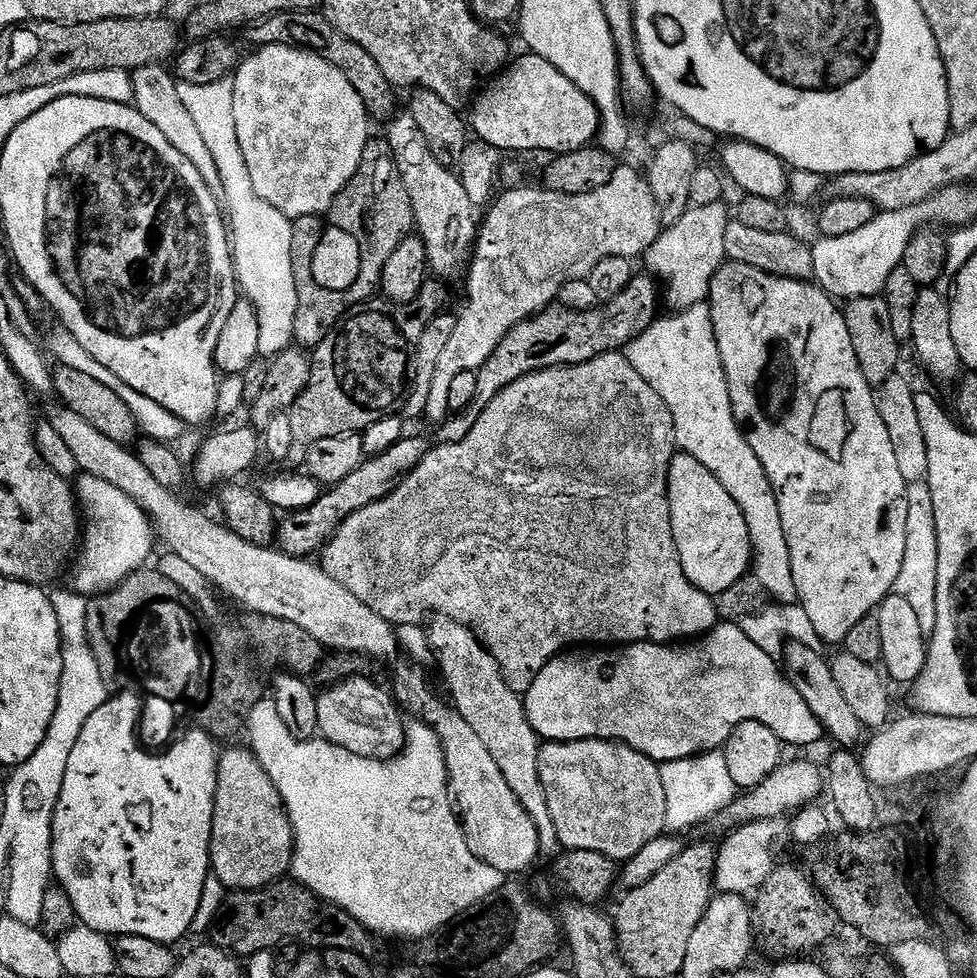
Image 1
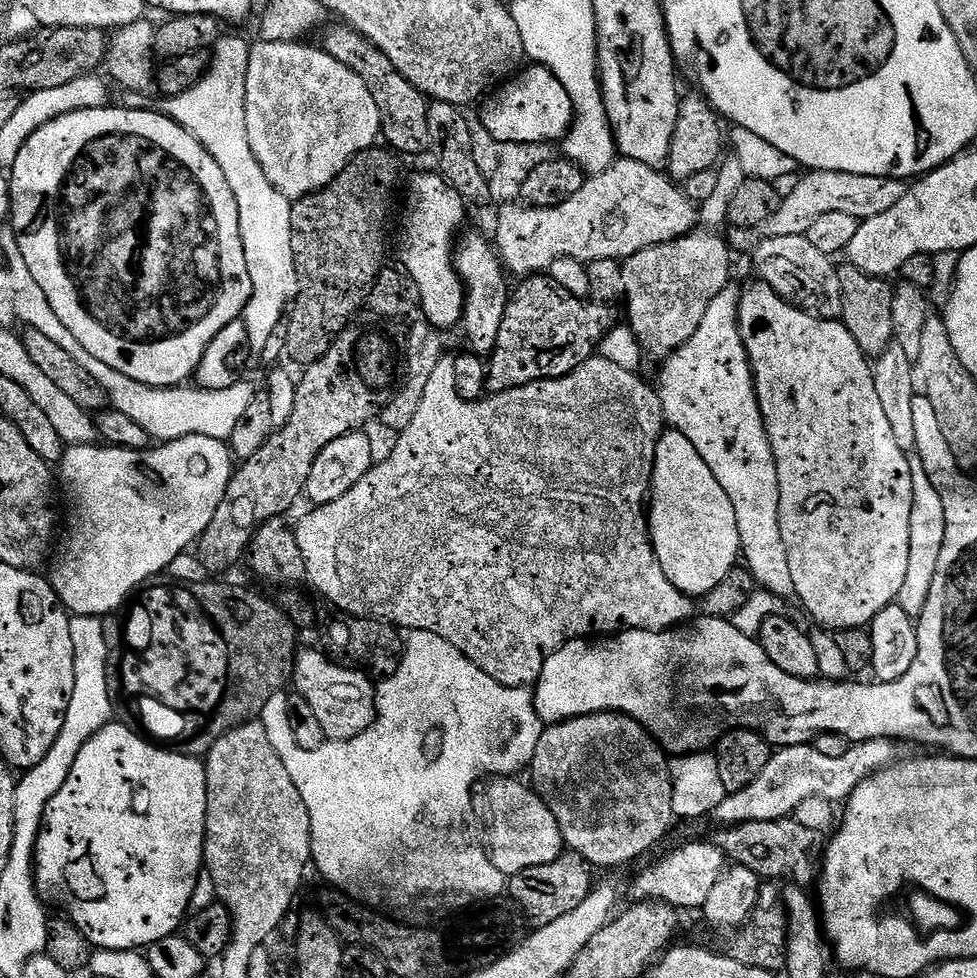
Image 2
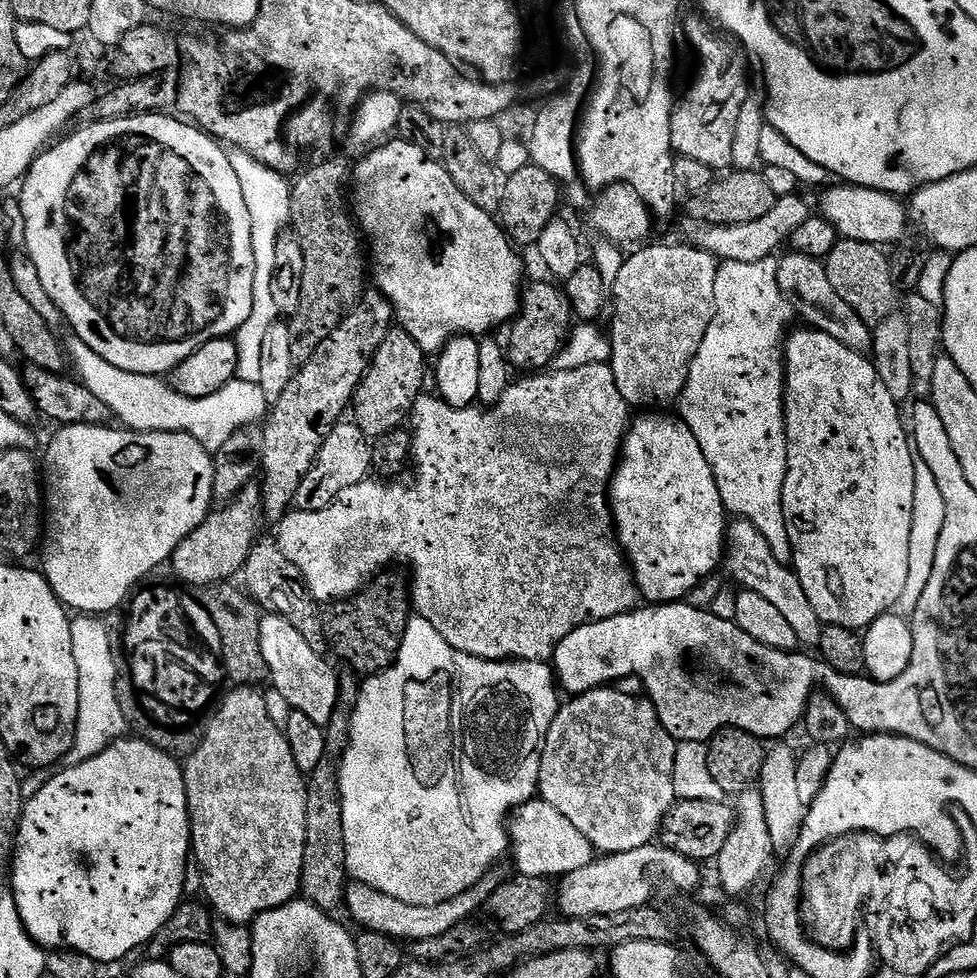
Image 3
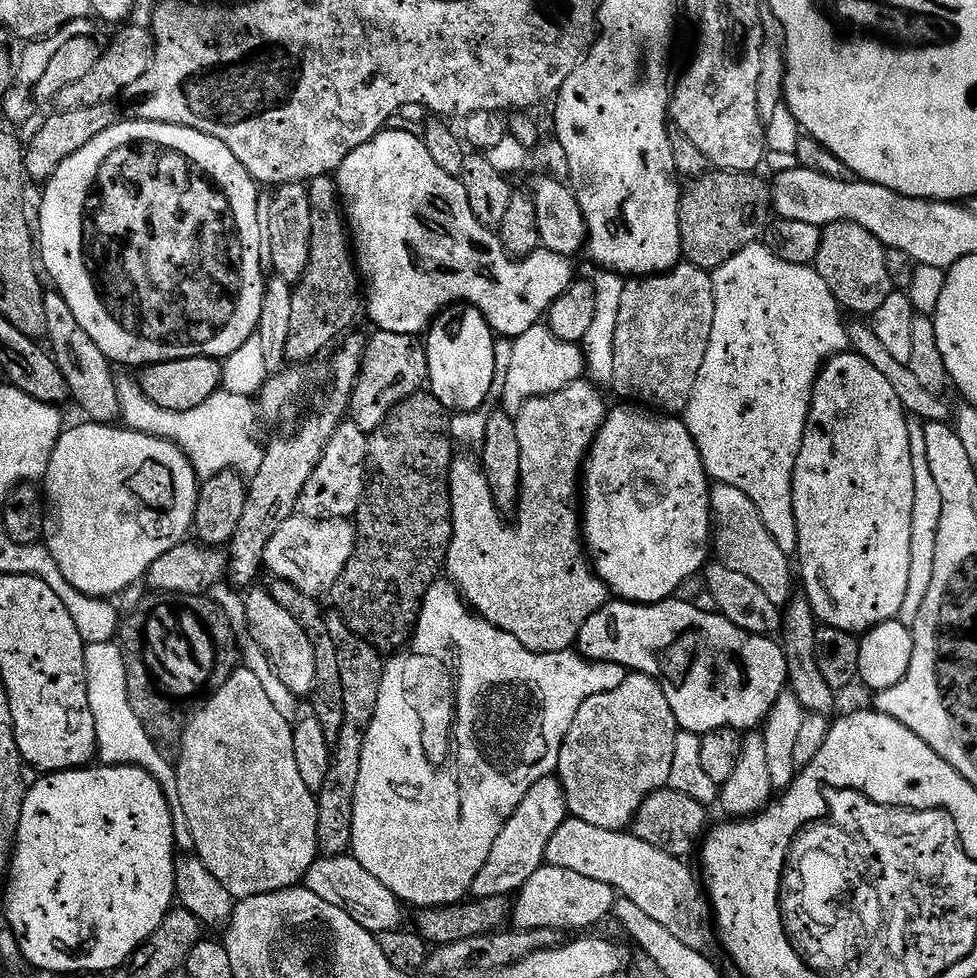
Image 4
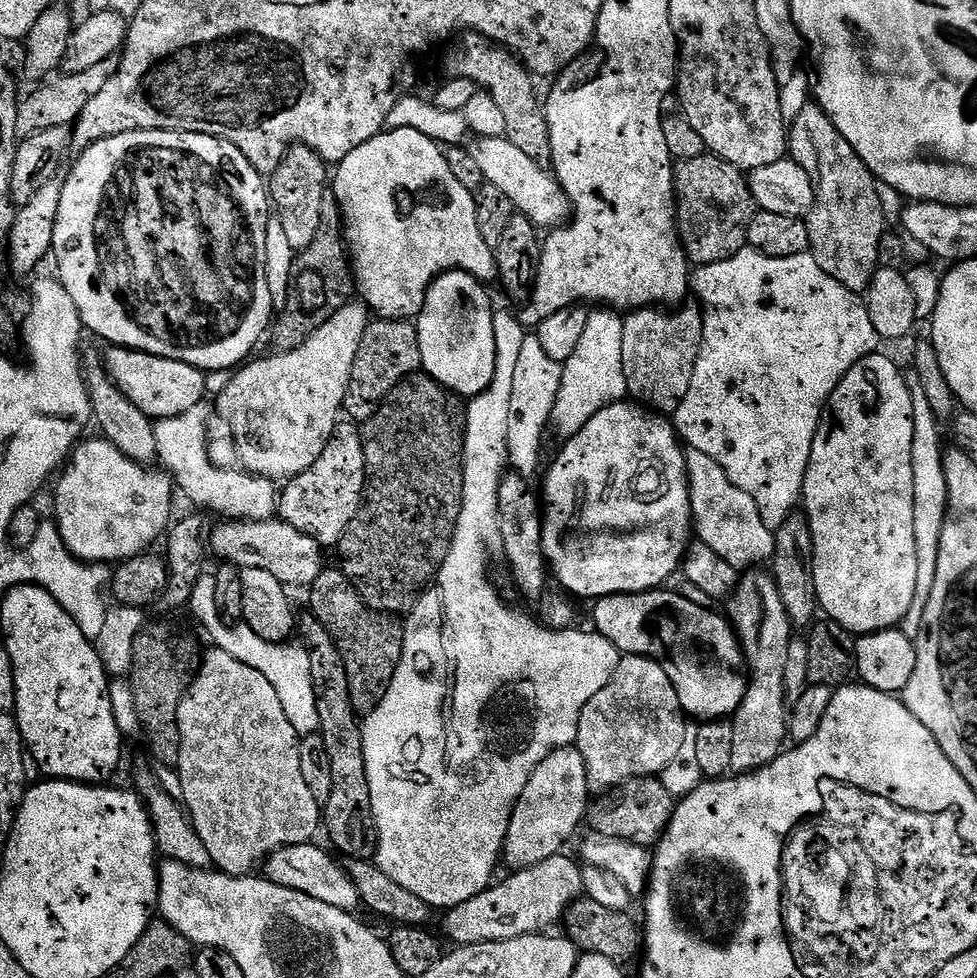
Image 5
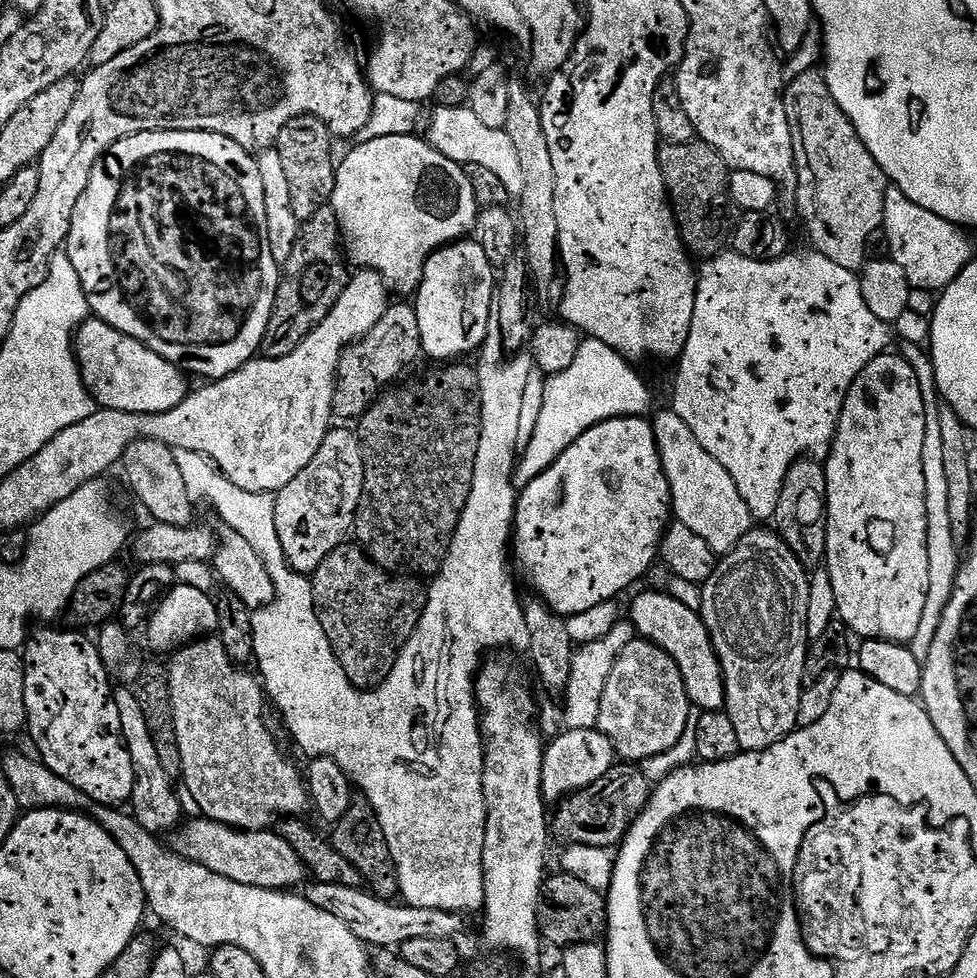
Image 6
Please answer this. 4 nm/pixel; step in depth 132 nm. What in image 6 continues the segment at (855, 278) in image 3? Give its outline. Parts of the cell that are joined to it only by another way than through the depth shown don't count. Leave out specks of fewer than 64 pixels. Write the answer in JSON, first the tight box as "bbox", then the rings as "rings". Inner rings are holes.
{"bbox":[784,70,890,274],"rings":[[[813,70],[802,74],[796,80],[787,81],[784,89],[784,103],[792,109],[792,120],[796,127],[796,136],[802,151],[802,160],[808,163],[812,171],[812,180],[816,183],[816,213],[808,224],[808,236],[812,239],[811,247],[821,252],[834,266],[842,266],[853,274],[859,273],[866,263],[868,242],[874,230],[884,227],[883,206],[886,202],[886,190],[890,187],[886,175],[874,162],[874,154],[866,150],[862,138],[858,138],[858,130],[842,114],[842,106],[834,102],[830,94],[830,86],[824,81],[824,73]]]}

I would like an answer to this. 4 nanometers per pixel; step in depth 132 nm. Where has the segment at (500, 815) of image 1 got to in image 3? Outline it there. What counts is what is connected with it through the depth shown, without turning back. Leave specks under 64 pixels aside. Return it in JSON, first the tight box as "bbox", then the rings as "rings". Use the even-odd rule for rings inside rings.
{"bbox":[507,798,594,879],"rings":[[[533,798],[519,805],[507,823],[510,850],[516,858],[516,870],[524,876],[551,879],[562,878],[574,870],[582,870],[594,858],[590,841],[582,836],[578,826],[566,819],[566,814],[554,810],[550,802]]]}

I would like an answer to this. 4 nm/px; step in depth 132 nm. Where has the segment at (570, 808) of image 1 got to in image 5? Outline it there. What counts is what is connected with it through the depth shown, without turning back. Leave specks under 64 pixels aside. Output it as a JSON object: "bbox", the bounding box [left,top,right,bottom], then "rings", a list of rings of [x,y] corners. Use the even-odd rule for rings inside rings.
{"bbox":[576,655,689,794],"rings":[[[621,655],[618,662],[618,670],[614,670],[614,678],[586,702],[582,710],[582,718],[578,718],[578,734],[576,735],[576,747],[586,762],[586,774],[591,791],[603,794],[609,788],[616,788],[619,784],[625,784],[639,776],[659,777],[666,766],[677,754],[686,738],[686,726],[689,721],[682,702],[678,702],[678,690],[674,690],[674,682],[666,675],[666,670],[658,666],[645,656]]]}

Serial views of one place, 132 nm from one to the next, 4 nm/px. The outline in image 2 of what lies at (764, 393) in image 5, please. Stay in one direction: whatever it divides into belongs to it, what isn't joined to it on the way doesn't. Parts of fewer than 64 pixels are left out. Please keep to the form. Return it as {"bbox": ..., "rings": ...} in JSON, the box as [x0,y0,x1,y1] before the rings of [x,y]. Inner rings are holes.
{"bbox":[658,286,795,598],"rings":[[[729,286],[710,302],[702,326],[694,330],[694,338],[686,342],[663,361],[660,368],[658,391],[664,419],[675,431],[686,434],[694,442],[694,450],[702,454],[706,466],[714,470],[714,478],[726,490],[734,505],[734,518],[738,518],[738,538],[743,563],[751,572],[755,583],[770,594],[783,598],[795,597],[794,582],[790,578],[790,558],[786,558],[786,542],[782,542],[782,526],[778,526],[778,466],[774,462],[774,450],[768,441],[766,426],[762,422],[762,410],[758,406],[752,367],[746,354],[746,346],[740,337],[741,289]]]}

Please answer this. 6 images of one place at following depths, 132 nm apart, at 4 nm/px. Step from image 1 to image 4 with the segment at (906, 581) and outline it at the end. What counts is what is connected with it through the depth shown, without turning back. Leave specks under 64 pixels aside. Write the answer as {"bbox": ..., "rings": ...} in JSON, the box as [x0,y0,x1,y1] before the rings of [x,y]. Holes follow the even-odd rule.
{"bbox":[898,418,942,626],"rings":[[[912,418],[908,421],[910,454],[914,462],[914,512],[910,514],[910,579],[898,618],[909,626],[918,618],[918,610],[922,610],[930,582],[934,582],[934,550],[938,546],[938,522],[942,522],[942,493],[938,491],[938,482],[934,482],[934,474],[930,471],[930,462],[926,458],[924,425],[923,420]]]}

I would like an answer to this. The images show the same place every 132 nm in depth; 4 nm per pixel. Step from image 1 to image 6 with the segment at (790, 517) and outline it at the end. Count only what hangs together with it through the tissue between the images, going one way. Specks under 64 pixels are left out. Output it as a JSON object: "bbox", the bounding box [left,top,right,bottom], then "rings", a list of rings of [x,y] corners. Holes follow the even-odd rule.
{"bbox":[823,354,930,645],"rings":[[[899,354],[875,356],[858,374],[846,394],[846,402],[836,423],[836,436],[832,448],[823,461],[826,474],[826,498],[828,499],[828,522],[824,559],[829,572],[830,583],[837,600],[836,611],[849,633],[857,632],[864,640],[889,640],[895,644],[907,645],[922,622],[922,609],[926,607],[926,590],[930,587],[930,554],[926,554],[926,474],[922,474],[922,442],[926,439],[926,406],[923,405],[922,391],[918,377],[910,368],[909,362]]]}

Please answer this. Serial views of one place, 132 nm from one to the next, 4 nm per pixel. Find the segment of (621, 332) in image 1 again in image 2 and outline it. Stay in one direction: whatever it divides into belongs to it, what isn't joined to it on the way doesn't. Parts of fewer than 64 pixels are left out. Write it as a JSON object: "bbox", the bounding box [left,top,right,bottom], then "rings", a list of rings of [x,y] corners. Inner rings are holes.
{"bbox":[487,274,617,393],"rings":[[[547,274],[523,277],[511,289],[498,342],[487,357],[489,393],[514,390],[539,380],[569,376],[591,356],[597,355],[606,334],[617,323],[613,309],[591,298],[575,296]]]}

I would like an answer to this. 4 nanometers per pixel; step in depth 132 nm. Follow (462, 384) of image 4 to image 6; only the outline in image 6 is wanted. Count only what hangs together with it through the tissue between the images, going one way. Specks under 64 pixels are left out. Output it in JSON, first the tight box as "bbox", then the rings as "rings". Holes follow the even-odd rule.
{"bbox":[414,238,498,362],"rings":[[[461,238],[454,244],[445,244],[444,247],[434,252],[424,267],[424,277],[419,288],[414,293],[414,307],[418,314],[418,334],[420,335],[420,347],[425,357],[429,356],[432,362],[456,362],[461,358],[468,358],[468,355],[479,353],[484,347],[486,338],[488,337],[488,327],[494,319],[494,297],[498,292],[498,276],[494,271],[490,258],[486,258],[486,250],[482,250],[482,246],[477,244],[475,239]]]}

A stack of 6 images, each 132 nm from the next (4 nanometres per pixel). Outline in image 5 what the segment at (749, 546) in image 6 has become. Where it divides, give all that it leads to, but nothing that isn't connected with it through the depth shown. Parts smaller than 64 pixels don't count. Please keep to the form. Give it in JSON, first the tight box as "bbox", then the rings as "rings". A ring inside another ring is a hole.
{"bbox":[726,570,794,772],"rings":[[[768,570],[745,571],[735,592],[728,597],[726,607],[726,619],[740,639],[740,648],[748,661],[750,673],[742,706],[738,706],[736,713],[730,717],[734,730],[732,772],[757,772],[780,757],[789,739],[790,705],[786,694],[785,667],[794,637],[794,625],[786,614],[786,606],[782,606],[782,594],[776,585],[776,577]]]}

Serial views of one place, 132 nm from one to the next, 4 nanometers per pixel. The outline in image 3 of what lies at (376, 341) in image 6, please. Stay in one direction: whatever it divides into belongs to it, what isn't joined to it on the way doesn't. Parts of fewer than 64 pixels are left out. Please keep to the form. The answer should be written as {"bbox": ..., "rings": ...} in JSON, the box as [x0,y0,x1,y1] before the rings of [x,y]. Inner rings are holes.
{"bbox":[350,327,430,438],"rings":[[[393,327],[392,331],[386,334],[386,342],[378,346],[350,408],[351,415],[356,415],[353,416],[354,423],[370,438],[389,436],[403,425],[400,423],[407,416],[409,419],[413,415],[416,401],[425,391],[424,375],[427,372],[429,375],[430,372],[428,360],[422,346],[418,346],[418,342],[414,342],[414,338],[410,338],[410,334],[406,334],[403,328]]]}

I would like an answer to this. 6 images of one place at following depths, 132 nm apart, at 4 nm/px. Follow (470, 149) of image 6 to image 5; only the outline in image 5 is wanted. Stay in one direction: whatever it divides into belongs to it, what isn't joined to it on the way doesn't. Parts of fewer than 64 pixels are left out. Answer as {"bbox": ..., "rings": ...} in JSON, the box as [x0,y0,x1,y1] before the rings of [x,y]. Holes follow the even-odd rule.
{"bbox":[472,138,570,230],"rings":[[[479,138],[472,157],[482,169],[485,181],[496,184],[521,216],[528,216],[530,222],[540,230],[555,230],[567,225],[570,220],[570,196],[556,180],[555,175],[541,161],[530,158],[530,154],[518,150],[507,138]]]}

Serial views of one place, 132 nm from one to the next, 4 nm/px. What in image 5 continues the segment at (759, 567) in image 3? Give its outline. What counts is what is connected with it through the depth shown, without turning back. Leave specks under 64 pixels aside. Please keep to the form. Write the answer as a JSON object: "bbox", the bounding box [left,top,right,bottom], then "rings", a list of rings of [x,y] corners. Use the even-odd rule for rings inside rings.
{"bbox":[684,448,776,570],"rings":[[[688,448],[684,457],[695,539],[710,546],[718,558],[726,558],[726,562],[737,570],[767,565],[776,549],[776,537],[773,529],[762,522],[762,514],[758,514],[758,506],[754,506],[754,498],[750,498],[746,490],[738,490],[738,486],[726,478],[726,470],[722,470],[714,458],[702,454],[702,450]]]}

